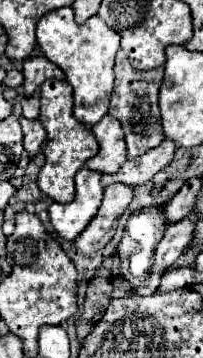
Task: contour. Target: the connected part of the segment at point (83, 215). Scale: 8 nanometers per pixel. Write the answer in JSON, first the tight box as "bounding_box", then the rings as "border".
{"bounding_box":[49,167,103,241],"border":[[[81,167],[79,173],[75,175],[77,185],[75,199],[65,205],[59,203],[49,205],[51,225],[63,239],[73,241],[97,213],[103,199],[103,187],[99,179],[101,179],[99,171]]]}

